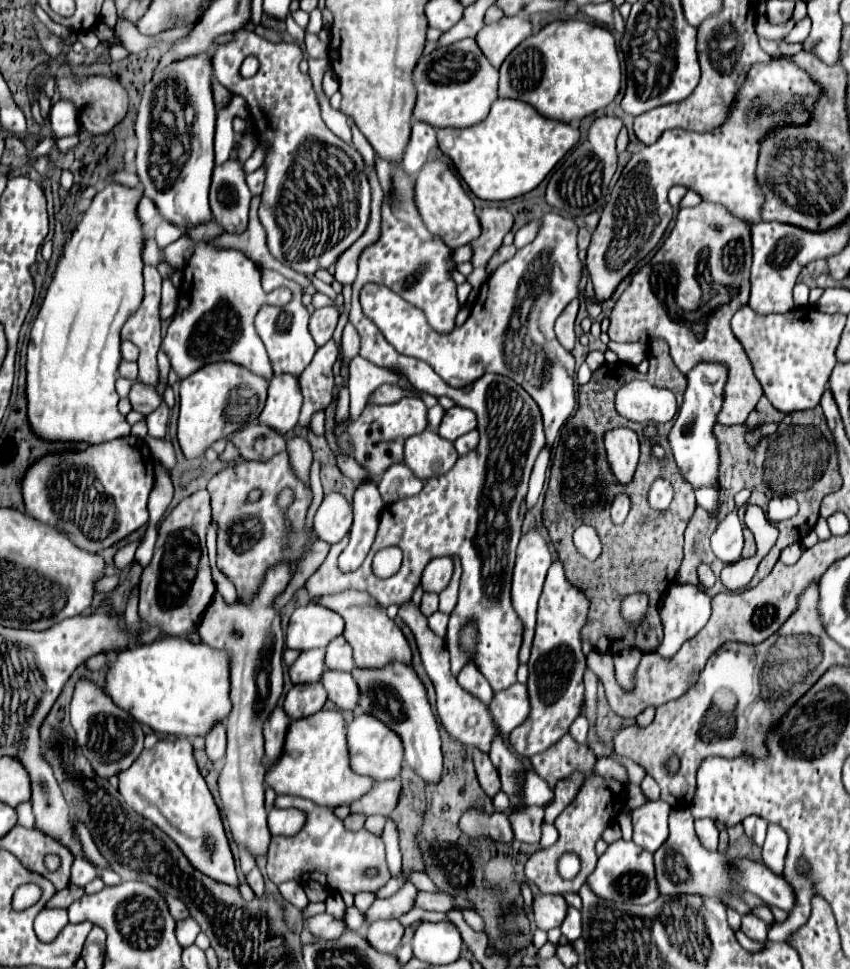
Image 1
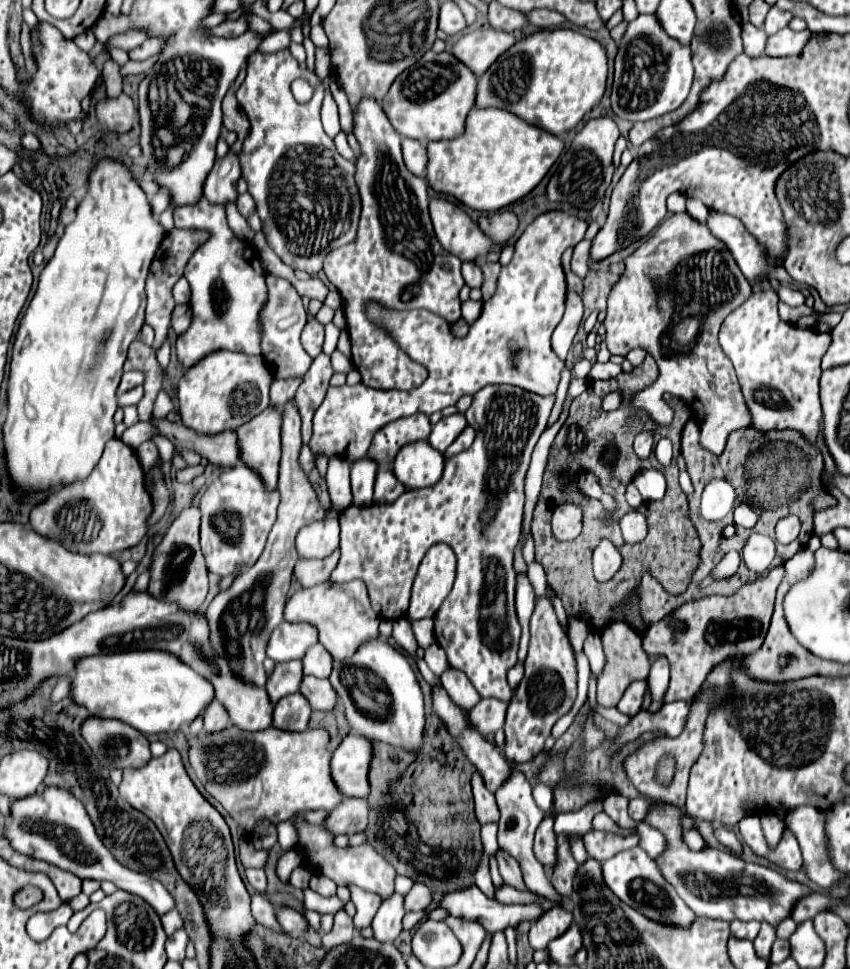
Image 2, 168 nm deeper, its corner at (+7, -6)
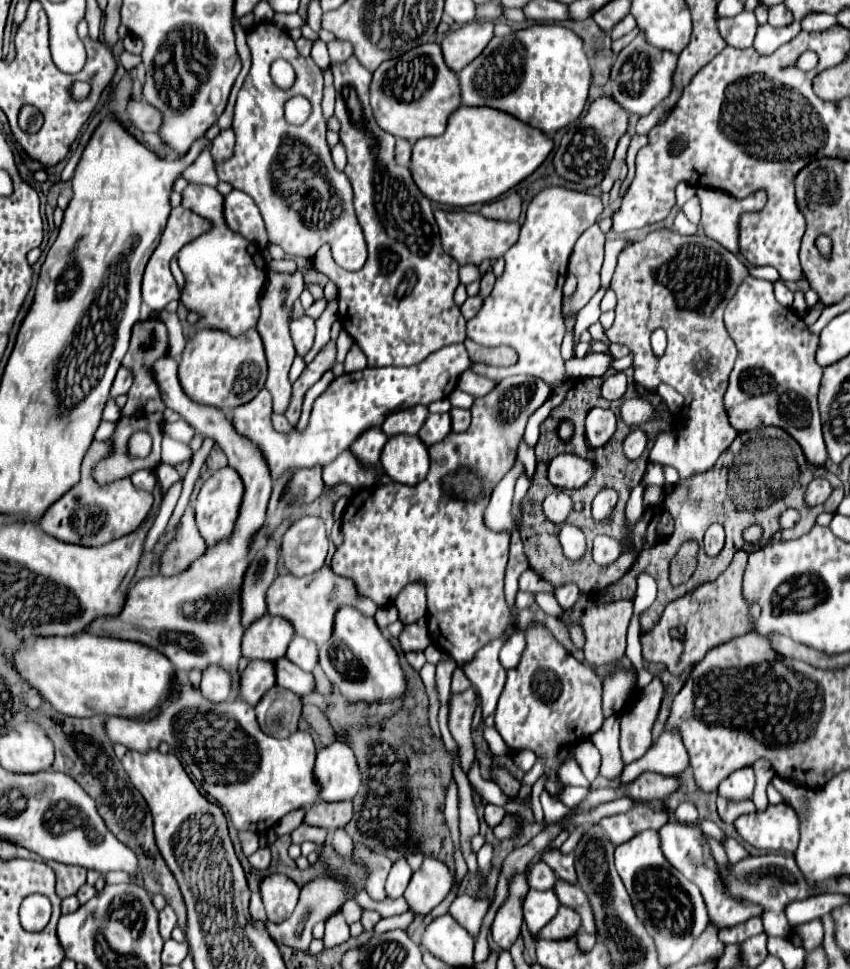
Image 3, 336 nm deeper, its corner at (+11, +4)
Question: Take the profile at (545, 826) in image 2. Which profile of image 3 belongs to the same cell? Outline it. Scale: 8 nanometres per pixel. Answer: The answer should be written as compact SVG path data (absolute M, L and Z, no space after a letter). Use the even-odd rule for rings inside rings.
M558 849L552 851L544 851L542 853L542 861L548 863L552 867L552 871L570 883L576 883L576 871L574 871L574 855L562 855Z

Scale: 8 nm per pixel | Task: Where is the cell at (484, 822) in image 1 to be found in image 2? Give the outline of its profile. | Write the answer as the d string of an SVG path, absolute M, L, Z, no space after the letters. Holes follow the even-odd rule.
M500 849L494 853L494 857L498 861L498 871L500 871L504 883L508 883L516 889L524 889L526 885L522 881L522 873L520 873L520 867L518 867L516 859L512 859L506 851L500 851Z

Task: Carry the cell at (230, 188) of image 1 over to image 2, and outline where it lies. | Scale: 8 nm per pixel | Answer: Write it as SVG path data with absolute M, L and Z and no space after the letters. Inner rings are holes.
M228 151L222 159L214 163L212 171L208 173L208 179L204 183L204 197L216 205L234 203L238 199L236 183L240 175L242 175L242 169L240 169L238 155Z

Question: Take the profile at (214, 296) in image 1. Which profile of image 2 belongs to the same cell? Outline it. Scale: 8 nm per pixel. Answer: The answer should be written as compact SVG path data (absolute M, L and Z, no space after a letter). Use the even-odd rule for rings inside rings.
M204 197L194 207L178 207L174 211L178 229L208 231L208 239L192 253L184 267L184 277L190 283L192 325L176 339L178 363L186 369L214 351L236 351L260 355L258 311L266 301L266 271L262 269L252 245L238 239L228 227L224 207L210 205Z

